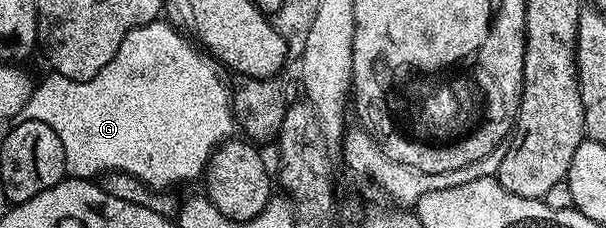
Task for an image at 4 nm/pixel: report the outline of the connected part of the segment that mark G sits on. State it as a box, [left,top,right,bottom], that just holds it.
[17,21,236,189]

